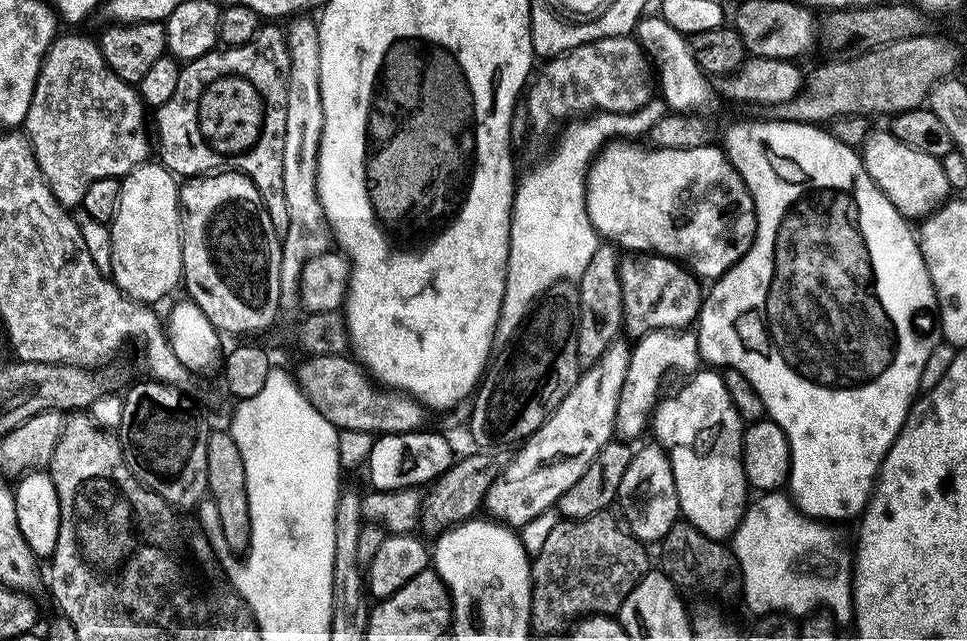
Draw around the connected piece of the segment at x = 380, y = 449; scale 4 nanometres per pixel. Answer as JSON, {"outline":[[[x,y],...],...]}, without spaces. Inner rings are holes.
{"outline":[[[395,432],[389,436],[381,435],[366,452],[368,480],[378,492],[389,492],[399,488],[413,488],[429,485],[454,463],[452,444],[436,432]]]}

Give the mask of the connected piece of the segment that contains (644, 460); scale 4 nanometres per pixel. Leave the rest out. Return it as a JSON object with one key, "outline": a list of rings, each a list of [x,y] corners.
{"outline":[[[659,446],[644,448],[633,455],[630,466],[626,466],[626,474],[622,474],[622,482],[616,491],[616,500],[640,500],[636,504],[636,525],[630,531],[641,542],[658,542],[674,526],[681,515],[678,502],[678,490],[674,486],[674,474],[668,462],[665,449]]]}

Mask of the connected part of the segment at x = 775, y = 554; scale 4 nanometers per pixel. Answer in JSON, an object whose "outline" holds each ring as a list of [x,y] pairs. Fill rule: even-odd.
{"outline":[[[783,491],[757,495],[745,507],[744,516],[730,537],[730,547],[740,564],[742,597],[748,603],[749,610],[793,612],[796,616],[807,617],[812,614],[807,612],[812,612],[815,608],[829,608],[833,616],[831,619],[837,625],[851,625],[854,620],[854,572],[850,567],[849,553],[848,556],[844,553],[844,548],[832,528],[835,527],[804,515]]]}

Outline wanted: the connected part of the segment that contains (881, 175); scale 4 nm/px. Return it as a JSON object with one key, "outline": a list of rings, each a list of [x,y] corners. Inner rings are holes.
{"outline":[[[887,130],[869,131],[862,141],[862,159],[870,178],[906,218],[927,217],[949,199],[950,189],[940,160],[898,142]]]}

